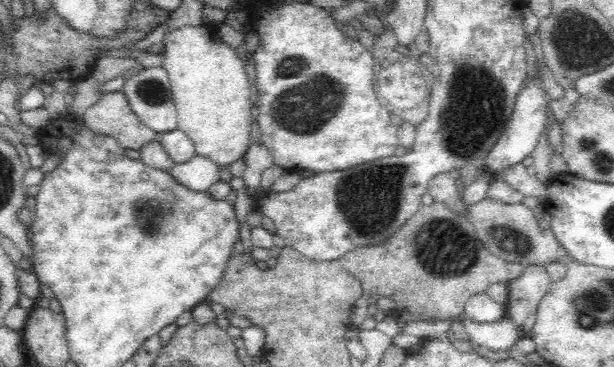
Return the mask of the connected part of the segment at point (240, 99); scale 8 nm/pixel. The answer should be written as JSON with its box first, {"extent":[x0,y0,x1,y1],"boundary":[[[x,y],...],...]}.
{"extent":[160,23,253,168],"boundary":[[[203,23],[198,26],[185,25],[169,31],[161,42],[163,60],[160,66],[165,68],[169,76],[179,131],[193,141],[199,156],[212,160],[219,168],[230,167],[242,159],[242,155],[247,152],[250,145],[253,106],[244,62],[237,56],[236,50],[217,36],[215,30]]]}

